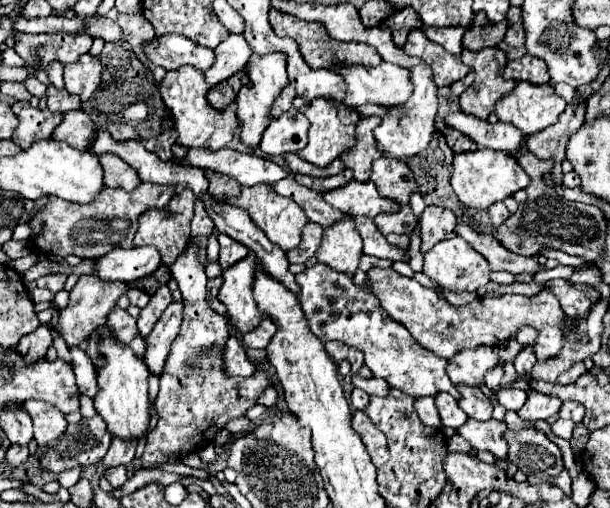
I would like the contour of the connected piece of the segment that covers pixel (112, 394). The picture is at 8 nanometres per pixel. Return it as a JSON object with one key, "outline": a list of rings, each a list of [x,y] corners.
{"outline":[[[100,331],[100,353],[106,357],[102,369],[98,369],[98,395],[94,397],[94,407],[106,421],[108,433],[118,439],[140,441],[150,427],[150,397],[148,397],[148,365],[134,355],[134,351],[112,339],[108,331]]]}

